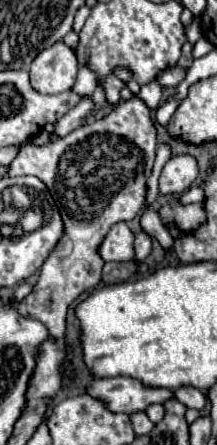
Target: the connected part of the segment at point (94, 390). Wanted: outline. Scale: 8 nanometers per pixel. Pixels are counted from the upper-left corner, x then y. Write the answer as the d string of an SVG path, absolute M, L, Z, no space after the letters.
M130 377L94 379L86 385L86 395L100 399L112 413L132 415L144 411L152 403L164 403L172 399L172 391L144 387L140 381Z

